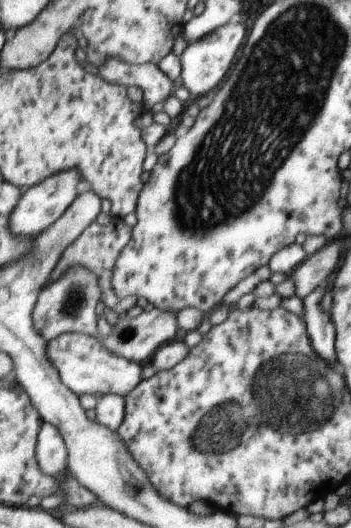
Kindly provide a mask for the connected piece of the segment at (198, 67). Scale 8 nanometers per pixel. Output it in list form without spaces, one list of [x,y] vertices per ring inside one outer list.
[[[225,23],[217,30],[209,31],[209,34],[205,34],[201,40],[197,40],[191,46],[185,47],[182,54],[178,57],[180,62],[178,84],[185,87],[191,100],[197,100],[199,94],[209,92],[211,88],[215,88],[221,82],[221,78],[225,76],[227,68],[231,66],[231,60],[233,60],[235,52],[243,44],[243,36],[245,36],[243,23]]]

